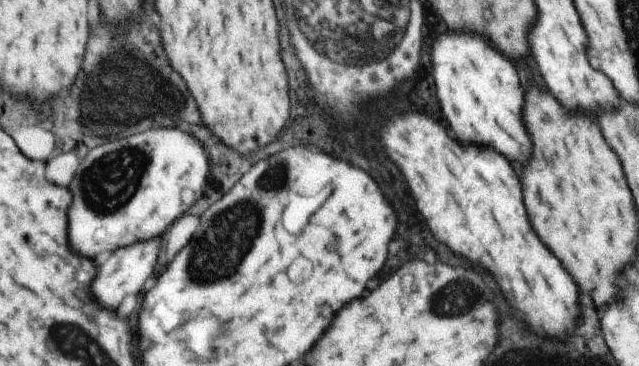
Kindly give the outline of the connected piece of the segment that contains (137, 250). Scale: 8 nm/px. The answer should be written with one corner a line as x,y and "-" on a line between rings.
155,238
113,251
104,265
98,269
98,277
94,277
94,281
92,281
92,293
94,293
94,299
98,301
98,305
102,305
104,309
116,309
126,295
141,293
146,279
153,276
159,244
160,238

